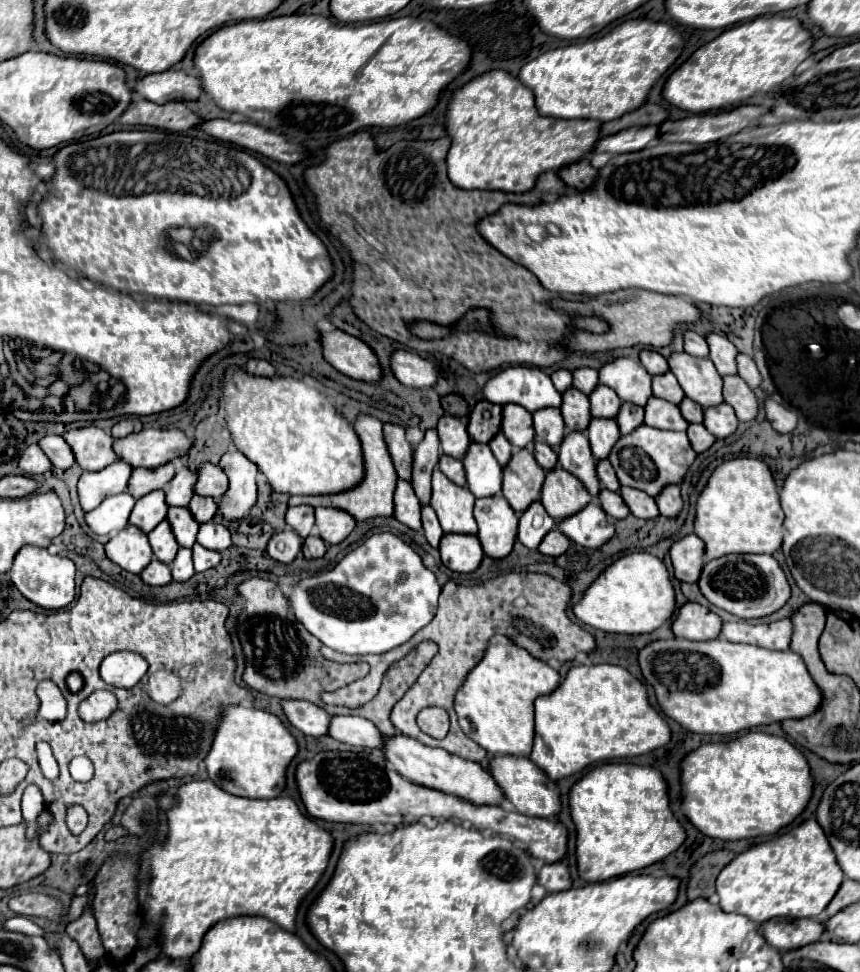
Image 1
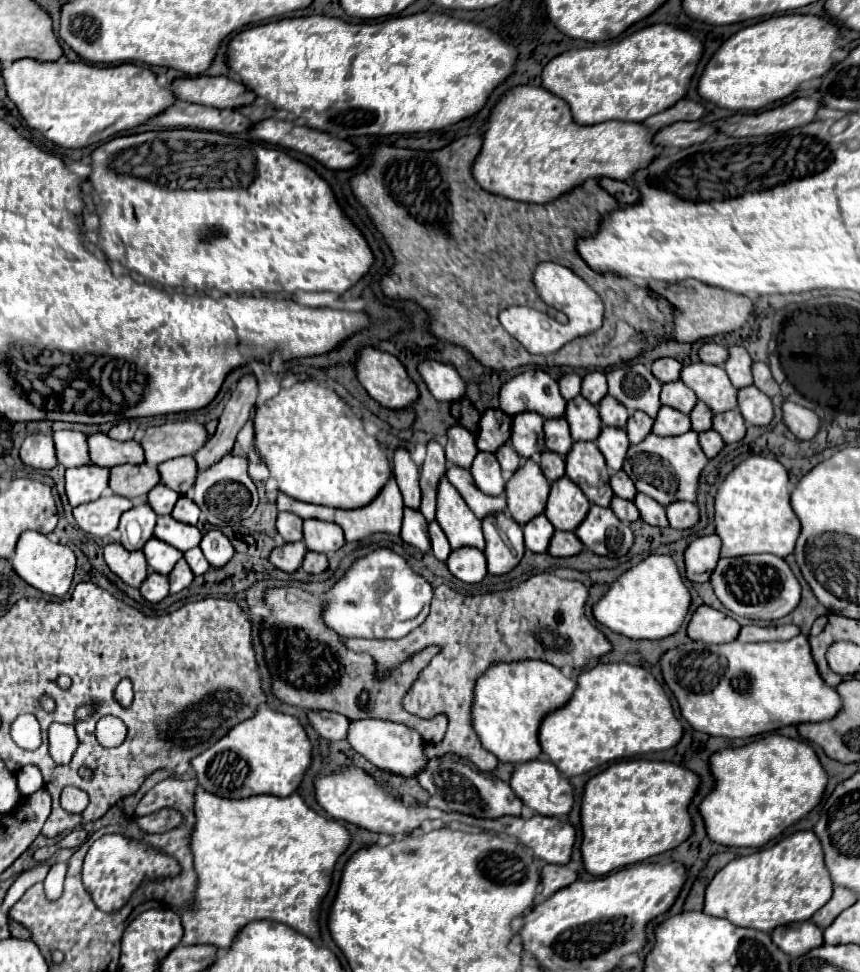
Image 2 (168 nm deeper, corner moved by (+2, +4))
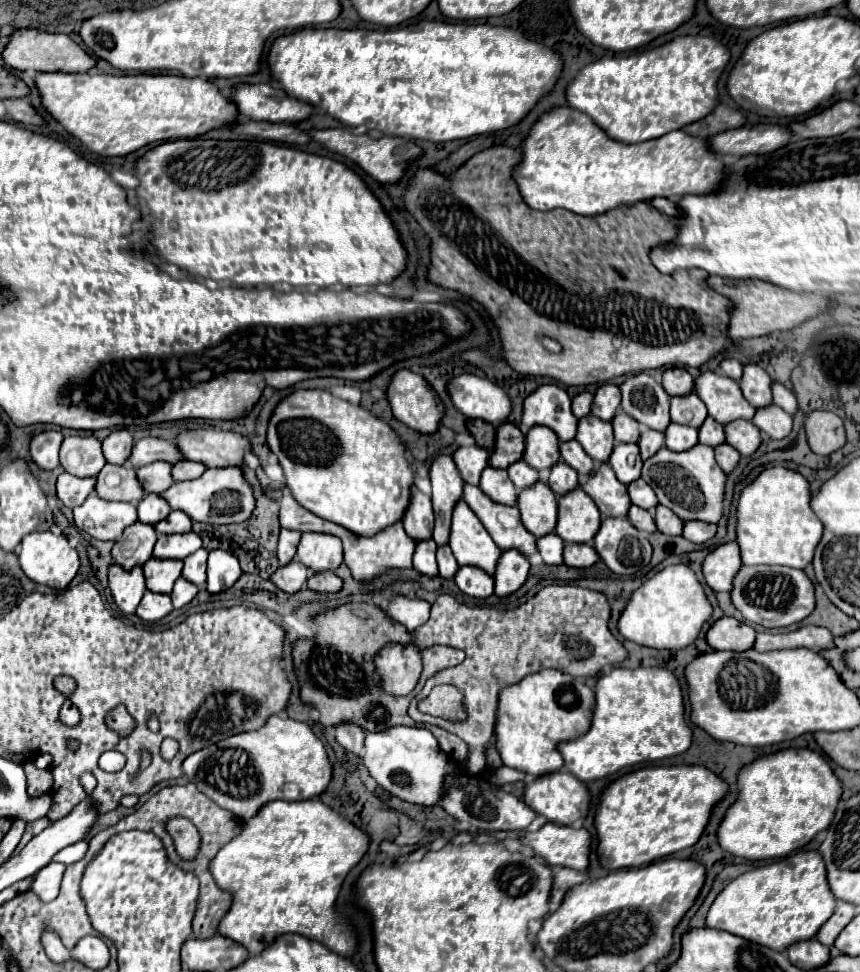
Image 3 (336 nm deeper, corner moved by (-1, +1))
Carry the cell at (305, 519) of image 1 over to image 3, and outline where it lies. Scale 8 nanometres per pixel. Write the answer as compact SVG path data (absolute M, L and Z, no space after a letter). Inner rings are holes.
M282 528L280 530L280 540L278 540L278 560L280 564L288 564L294 556L296 556L296 548L298 548L298 542L300 542L300 532L296 530L288 530L288 528Z

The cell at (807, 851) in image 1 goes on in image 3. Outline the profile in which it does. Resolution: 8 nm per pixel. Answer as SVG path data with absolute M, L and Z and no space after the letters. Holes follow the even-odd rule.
M800 850L796 854L778 858L766 866L758 866L734 878L712 902L708 910L706 926L734 932L736 936L742 936L746 940L754 940L756 944L764 944L768 948L776 948L778 952L784 952L794 942L814 938L816 930L832 916L834 908L836 908L836 898L828 888L824 858L820 856L818 850Z

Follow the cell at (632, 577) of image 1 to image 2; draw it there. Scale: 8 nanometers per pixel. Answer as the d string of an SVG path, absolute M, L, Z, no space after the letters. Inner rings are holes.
M649 555L639 565L635 565L627 573L623 573L619 577L619 581L615 581L609 587L607 595L593 607L593 615L601 625L605 625L611 631L621 633L629 639L663 639L663 637L669 637L679 631L679 627L683 625L683 621L689 613L689 605L691 605L691 593L683 581L675 561L669 555Z

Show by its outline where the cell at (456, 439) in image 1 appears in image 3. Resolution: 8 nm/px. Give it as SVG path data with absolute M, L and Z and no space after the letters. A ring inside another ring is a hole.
M472 444L472 446L460 446L454 452L454 462L460 470L460 476L464 482L478 484L480 472L488 466L488 450Z

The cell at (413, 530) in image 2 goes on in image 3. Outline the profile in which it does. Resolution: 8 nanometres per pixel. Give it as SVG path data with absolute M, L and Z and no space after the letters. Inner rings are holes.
M432 538L428 540L418 540L416 550L414 550L414 568L426 576L438 576L438 566L436 566L436 542Z

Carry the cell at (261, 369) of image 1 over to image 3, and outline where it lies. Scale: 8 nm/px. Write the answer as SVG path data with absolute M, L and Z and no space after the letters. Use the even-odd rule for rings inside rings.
M180 460L172 468L172 476L176 480L194 480L194 478L202 476L204 470L206 470L206 464L202 464L202 462L188 462L188 460L182 462Z

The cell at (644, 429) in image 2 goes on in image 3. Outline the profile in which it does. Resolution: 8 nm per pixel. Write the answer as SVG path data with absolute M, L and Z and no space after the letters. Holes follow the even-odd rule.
M644 428L638 440L638 448L640 448L640 456L642 460L646 460L648 456L652 456L652 452L660 450L664 446L664 434L656 432L652 428Z

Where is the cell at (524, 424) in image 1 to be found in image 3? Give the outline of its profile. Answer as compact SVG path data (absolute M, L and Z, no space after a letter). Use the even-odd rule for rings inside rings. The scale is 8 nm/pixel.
M532 426L524 440L524 462L530 464L534 470L546 470L552 468L560 460L558 452L558 438L550 428L544 426Z

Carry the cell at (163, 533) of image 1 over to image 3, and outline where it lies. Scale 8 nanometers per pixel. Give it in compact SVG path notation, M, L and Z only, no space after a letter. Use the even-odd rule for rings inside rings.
M150 558L144 566L146 576L146 588L152 592L170 594L172 584L182 572L182 560L162 560L162 558Z

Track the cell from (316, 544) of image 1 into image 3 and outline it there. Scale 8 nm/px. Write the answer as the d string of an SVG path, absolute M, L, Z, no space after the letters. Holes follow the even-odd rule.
M324 570L324 572L316 572L308 578L308 588L316 590L316 592L338 592L342 588L342 580L334 572Z

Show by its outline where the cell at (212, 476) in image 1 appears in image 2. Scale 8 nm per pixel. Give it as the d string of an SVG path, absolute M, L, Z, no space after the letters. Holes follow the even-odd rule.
M177 457L157 465L157 471L159 471L159 483L167 485L179 495L185 495L195 483L197 463L193 461L193 457Z

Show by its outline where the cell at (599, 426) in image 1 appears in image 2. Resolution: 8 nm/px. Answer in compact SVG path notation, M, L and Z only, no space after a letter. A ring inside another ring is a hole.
M603 427L601 435L597 437L597 445L599 445L599 451L603 453L607 465L613 471L621 471L623 461L625 461L625 449L629 449L627 433L621 431L621 429Z

